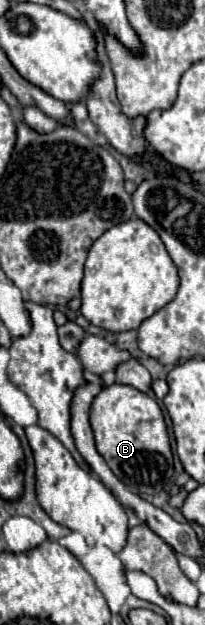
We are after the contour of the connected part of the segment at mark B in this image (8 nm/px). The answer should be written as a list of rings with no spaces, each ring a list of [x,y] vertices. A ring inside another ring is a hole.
[[[124,384],[106,386],[92,400],[90,426],[96,440],[96,450],[100,456],[104,456],[114,476],[128,490],[140,494],[158,494],[172,478],[174,460],[166,422],[160,406],[148,394]]]

